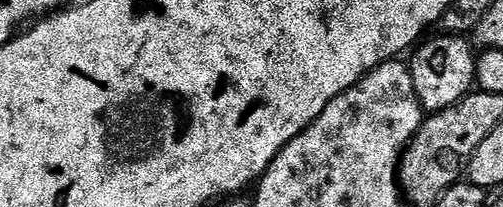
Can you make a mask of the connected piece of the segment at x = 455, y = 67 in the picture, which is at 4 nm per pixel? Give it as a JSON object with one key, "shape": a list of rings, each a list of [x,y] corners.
{"shape":[[[441,33],[438,36],[438,39],[426,38],[412,52],[413,59],[411,58],[409,63],[409,72],[415,81],[415,93],[419,93],[421,106],[429,113],[454,107],[463,96],[474,90],[477,81],[477,55],[475,50],[473,51],[474,44],[469,44],[469,39],[460,34]]]}

